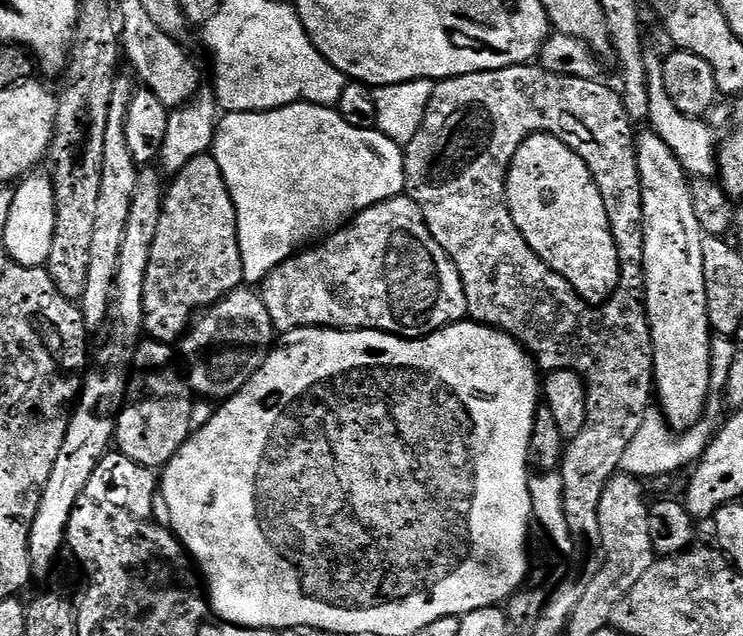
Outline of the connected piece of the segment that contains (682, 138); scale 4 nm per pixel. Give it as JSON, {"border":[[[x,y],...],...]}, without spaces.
{"border":[[[652,50],[645,51],[646,64],[646,87],[649,90],[649,114],[647,123],[650,125],[651,131],[658,134],[658,138],[662,138],[662,142],[666,142],[666,146],[670,146],[670,150],[674,154],[674,158],[678,158],[680,165],[684,167],[684,171],[689,177],[711,176],[717,175],[716,154],[718,151],[717,137],[712,137],[712,128],[703,119],[695,116],[684,116],[674,106],[674,102],[670,102],[670,94],[666,94],[666,78],[662,78],[662,70],[664,69],[664,61],[658,55],[655,56]]]}

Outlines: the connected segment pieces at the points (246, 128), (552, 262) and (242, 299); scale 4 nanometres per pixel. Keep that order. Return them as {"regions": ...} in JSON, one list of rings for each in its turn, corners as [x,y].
{"regions":[[[[288,104],[284,108],[271,108],[269,112],[230,112],[221,115],[216,130],[216,143],[214,155],[218,166],[222,170],[222,178],[226,178],[226,186],[230,190],[230,198],[236,207],[238,218],[238,242],[242,254],[242,270],[245,281],[249,285],[259,285],[268,277],[268,273],[275,270],[282,262],[286,262],[291,256],[295,256],[305,246],[319,241],[321,238],[337,232],[344,227],[360,212],[364,212],[370,206],[386,202],[390,198],[401,195],[404,192],[404,153],[401,145],[394,143],[386,134],[382,134],[376,128],[355,128],[341,118],[335,107],[323,104]]],[[[532,133],[515,151],[507,174],[507,206],[527,245],[544,264],[565,278],[590,305],[609,300],[620,283],[620,264],[605,200],[589,167],[560,139],[548,133]]],[[[248,286],[234,289],[226,298],[197,315],[191,328],[179,341],[178,352],[180,348],[184,364],[188,367],[186,383],[189,389],[197,397],[212,402],[223,402],[236,395],[242,386],[246,386],[246,382],[250,382],[272,351],[272,336],[274,329],[270,314],[266,314],[266,306],[260,301],[259,295]]]]}

